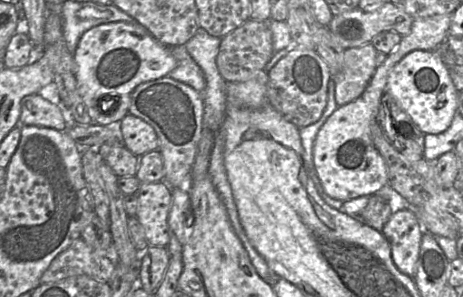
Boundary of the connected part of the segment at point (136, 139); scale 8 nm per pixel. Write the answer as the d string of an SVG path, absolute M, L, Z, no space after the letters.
M129 113L120 122L122 144L132 154L140 158L159 149L158 136L149 123Z

